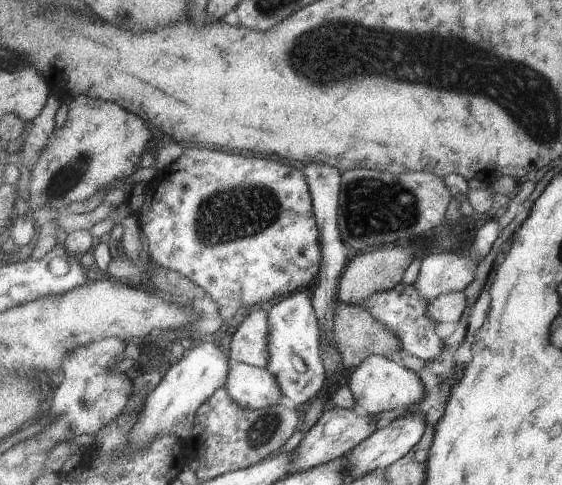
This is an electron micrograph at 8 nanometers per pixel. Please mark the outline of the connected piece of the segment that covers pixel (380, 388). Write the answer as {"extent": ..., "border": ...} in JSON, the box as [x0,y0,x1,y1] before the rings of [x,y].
{"extent":[348,355,428,415],"border":[[[371,355],[348,376],[348,385],[356,394],[358,406],[362,410],[376,415],[382,411],[390,411],[399,407],[410,412],[413,405],[422,403],[428,395],[427,386],[418,372],[387,357],[377,355]]]}

